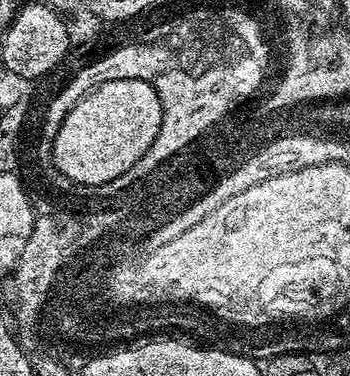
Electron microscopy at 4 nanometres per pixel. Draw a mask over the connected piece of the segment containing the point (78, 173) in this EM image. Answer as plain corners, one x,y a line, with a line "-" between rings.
109,81
95,88
65,117
55,138
53,167
85,186
115,183
153,144
161,129
159,94
151,81

